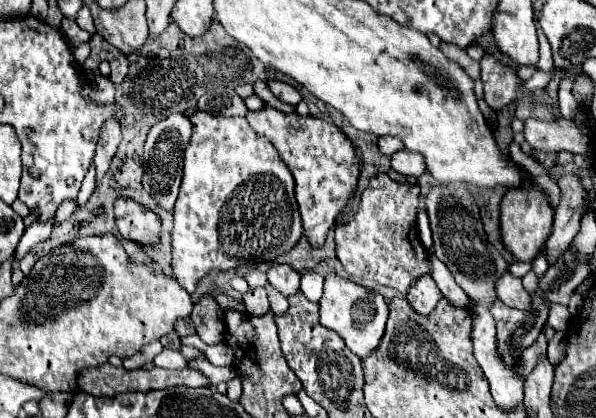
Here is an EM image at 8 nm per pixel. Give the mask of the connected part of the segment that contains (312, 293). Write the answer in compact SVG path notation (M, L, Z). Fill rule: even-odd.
M304 272L302 274L302 286L300 286L300 290L304 292L304 296L308 300L314 300L314 302L320 300L320 296L322 296L322 280L324 278L318 272Z

